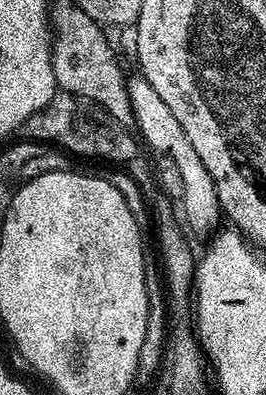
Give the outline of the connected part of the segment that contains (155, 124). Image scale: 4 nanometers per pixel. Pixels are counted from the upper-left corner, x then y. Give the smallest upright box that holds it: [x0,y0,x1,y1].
[128,76,222,234]

